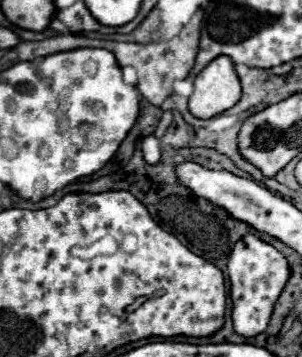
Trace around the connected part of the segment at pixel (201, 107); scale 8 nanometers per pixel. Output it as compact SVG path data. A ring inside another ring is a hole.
M216 57L214 61L210 61L194 79L194 93L190 95L188 101L188 109L194 117L200 119L210 119L214 115L224 113L226 109L234 107L240 101L242 95L242 87L240 87L240 79L234 71L234 63L230 61L230 57Z

